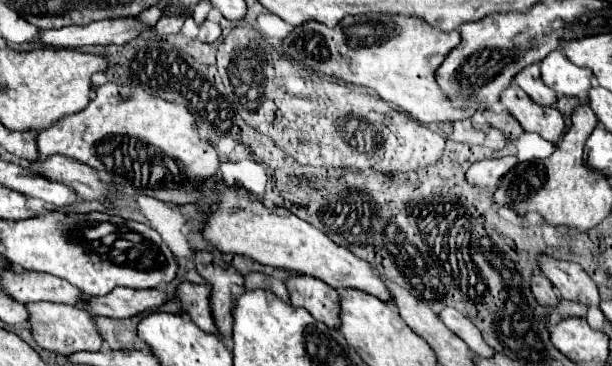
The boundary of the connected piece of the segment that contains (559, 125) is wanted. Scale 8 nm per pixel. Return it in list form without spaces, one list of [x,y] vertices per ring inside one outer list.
[[[511,83],[501,93],[501,103],[505,111],[509,111],[525,131],[539,133],[543,139],[555,143],[563,135],[563,117],[555,107],[541,107],[539,103],[533,103],[521,87]]]

